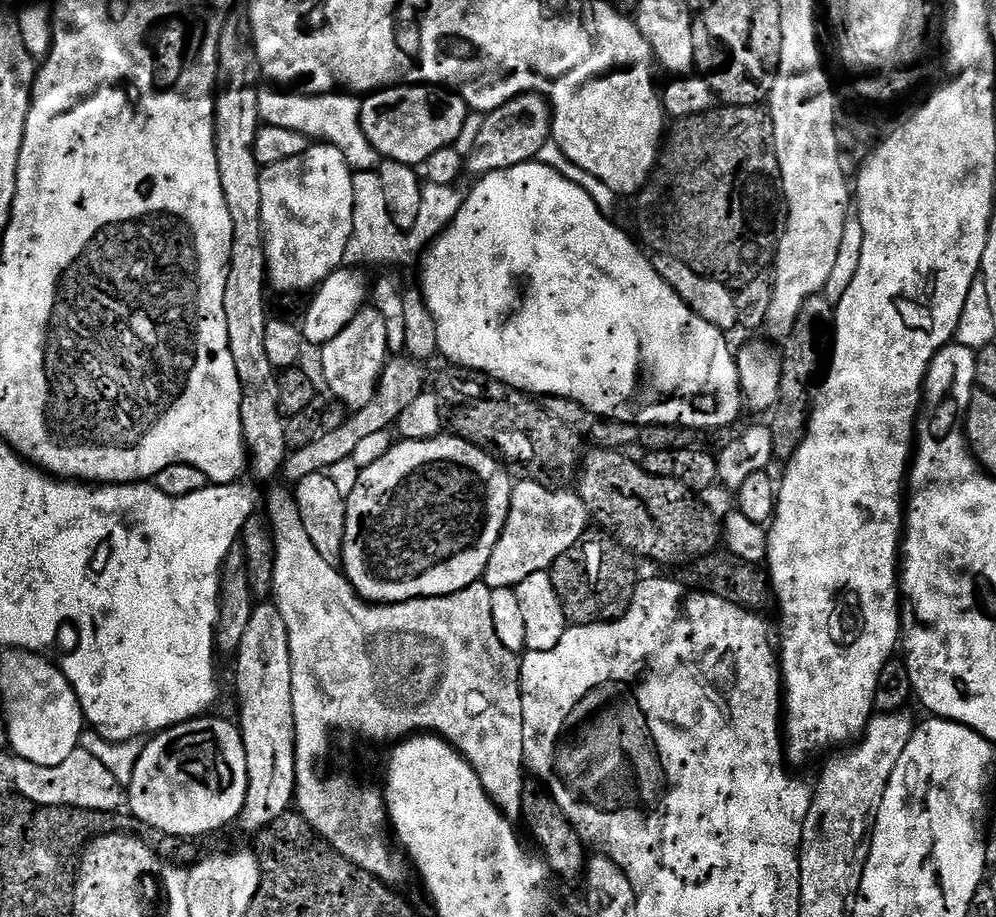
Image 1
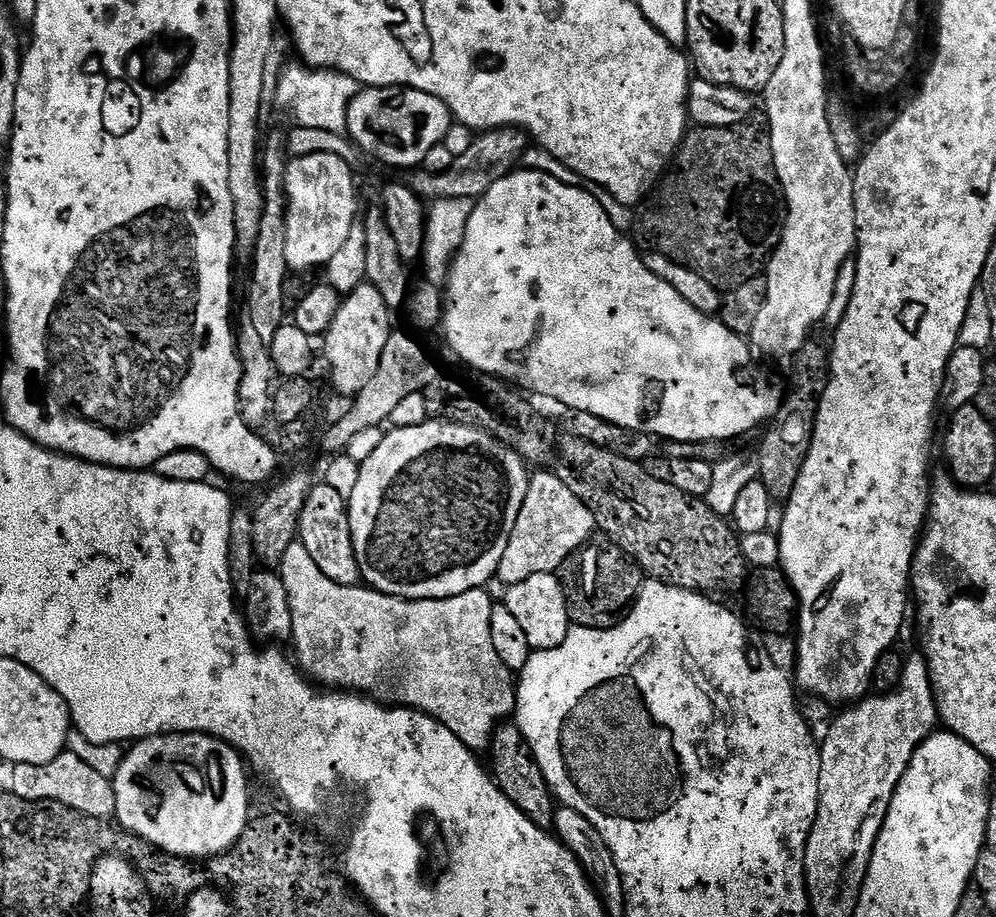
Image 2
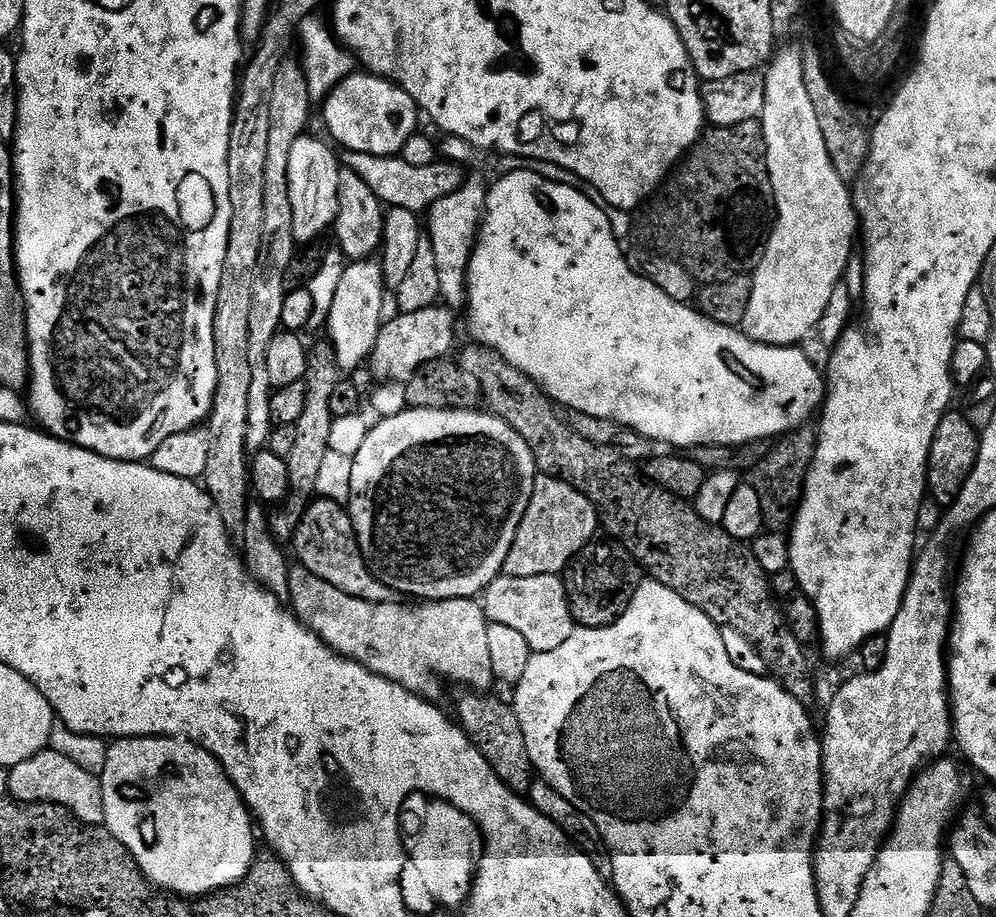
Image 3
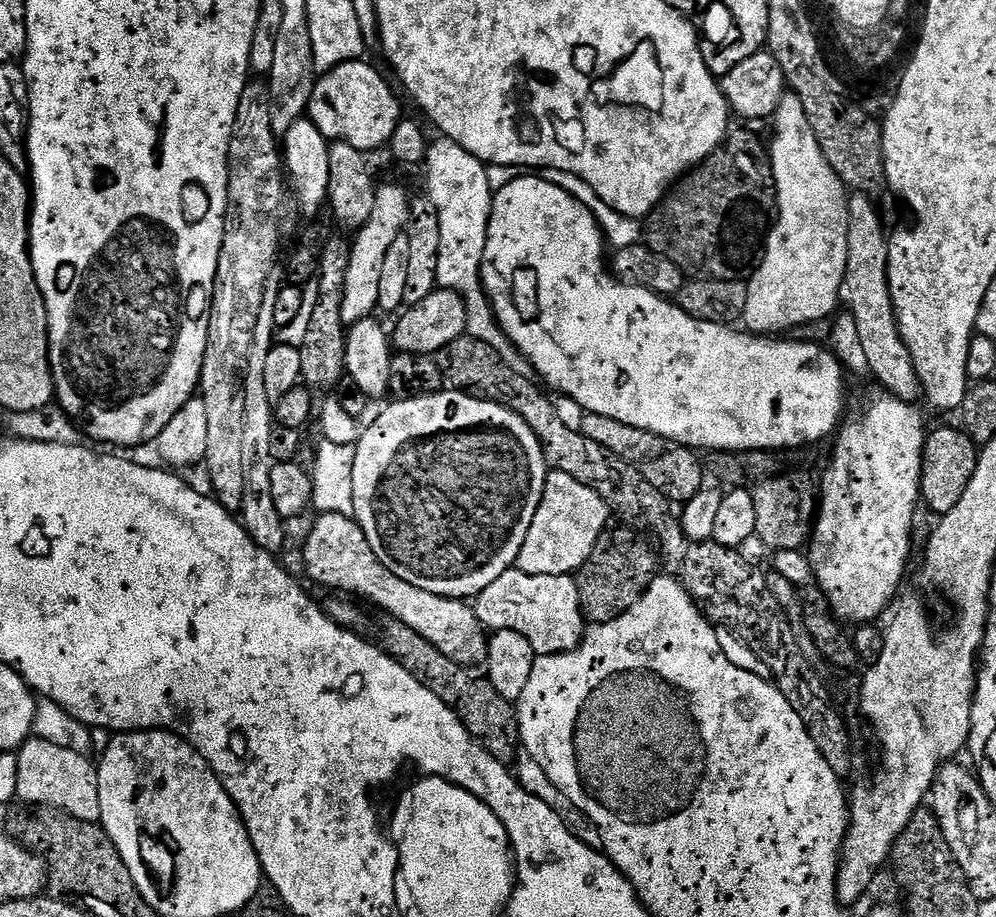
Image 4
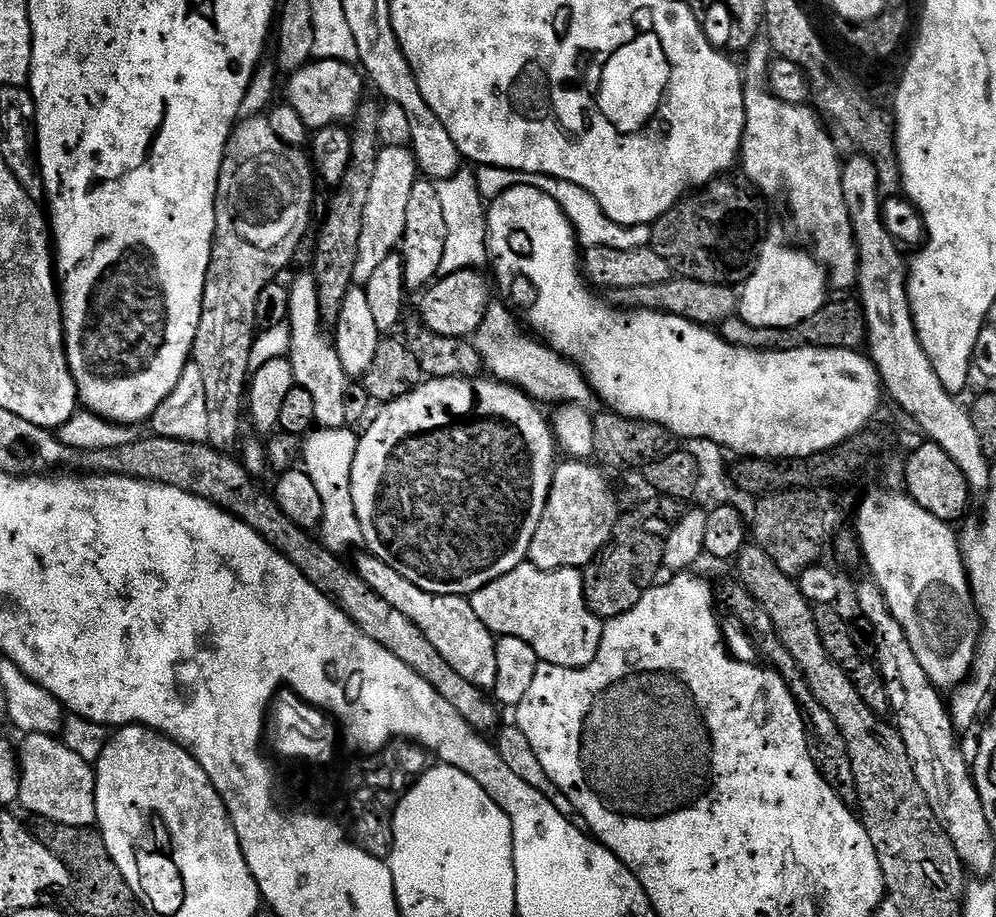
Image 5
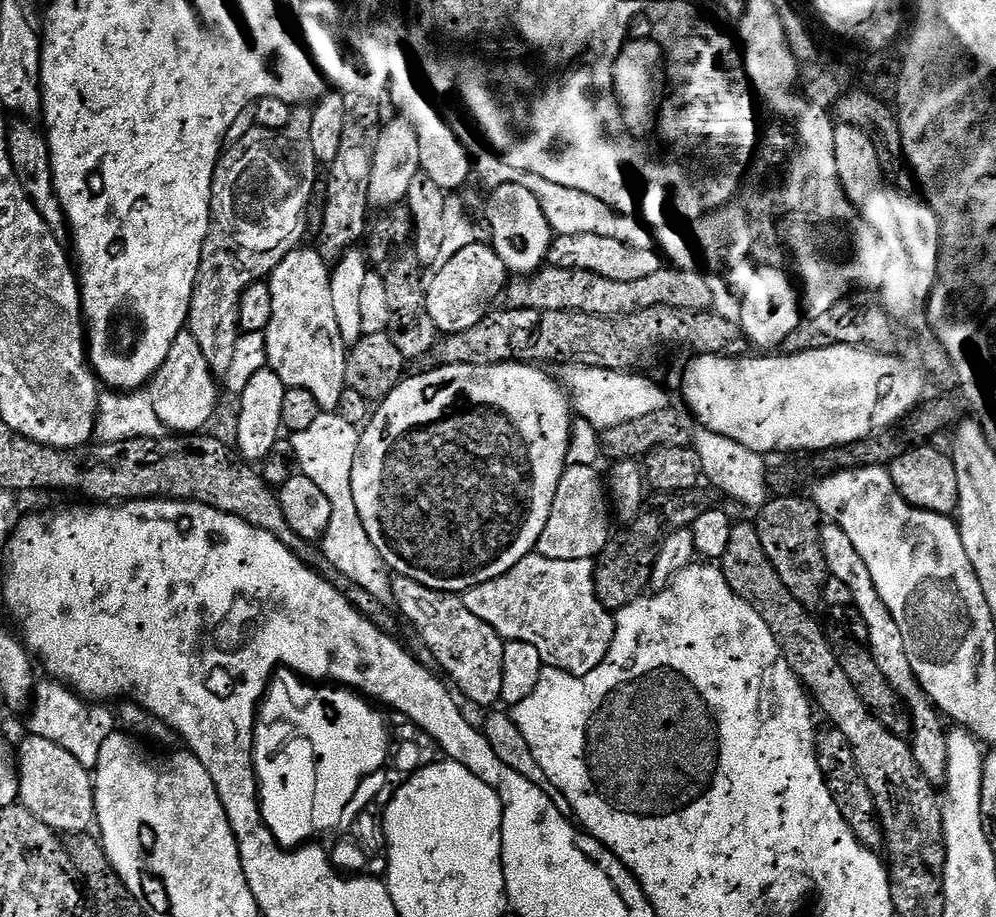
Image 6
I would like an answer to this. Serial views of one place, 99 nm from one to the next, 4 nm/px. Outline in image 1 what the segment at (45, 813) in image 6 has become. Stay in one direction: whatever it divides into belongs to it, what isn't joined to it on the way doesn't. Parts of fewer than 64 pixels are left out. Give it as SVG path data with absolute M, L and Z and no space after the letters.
M76 748L66 762L58 762L58 766L34 766L34 762L26 762L19 758L13 759L12 784L19 795L26 797L35 804L46 806L70 806L71 808L85 808L99 812L114 812L122 804L122 786L84 748Z

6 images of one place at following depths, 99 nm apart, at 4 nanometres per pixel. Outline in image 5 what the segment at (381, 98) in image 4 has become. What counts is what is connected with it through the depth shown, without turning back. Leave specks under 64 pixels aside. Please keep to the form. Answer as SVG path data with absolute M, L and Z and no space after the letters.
M337 60L310 62L305 68L299 68L297 72L291 73L290 80L292 80L291 106L298 110L298 118L302 118L302 122L309 130L329 128L332 124L343 125L351 121L365 99L365 77L353 65L343 64Z

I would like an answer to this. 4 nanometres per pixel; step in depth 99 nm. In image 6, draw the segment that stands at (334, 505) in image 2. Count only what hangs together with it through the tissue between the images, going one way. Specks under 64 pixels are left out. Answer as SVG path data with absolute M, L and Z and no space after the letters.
M393 575L391 581L391 603L396 604L395 611L400 611L416 627L416 632L420 635L419 643L428 648L430 654L434 654L439 671L451 681L454 688L456 683L455 691L485 710L499 705L505 640L490 626L486 626L482 618L474 618L474 614L466 610L459 595L430 590L422 586L422 582L414 582L414 578L405 576Z

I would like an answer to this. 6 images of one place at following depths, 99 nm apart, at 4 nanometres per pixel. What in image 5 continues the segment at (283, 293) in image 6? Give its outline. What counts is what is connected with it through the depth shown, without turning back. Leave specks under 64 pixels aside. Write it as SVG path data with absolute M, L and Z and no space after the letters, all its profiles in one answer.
M311 274L297 278L288 288L288 319L286 325L292 332L287 359L292 364L295 387L306 390L314 399L314 414L321 428L338 429L346 426L343 397L350 377L345 372L336 353L335 343L324 331L318 306L318 286Z

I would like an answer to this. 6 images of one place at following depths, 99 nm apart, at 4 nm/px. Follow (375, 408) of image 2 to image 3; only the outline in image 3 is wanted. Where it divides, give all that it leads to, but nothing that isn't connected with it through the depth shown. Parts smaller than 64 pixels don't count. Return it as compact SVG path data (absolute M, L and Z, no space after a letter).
M433 306L418 312L400 312L396 317L385 319L380 326L378 342L370 357L370 369L377 376L377 381L404 384L430 362L443 360L449 355L452 343L456 340L456 320L453 313L444 306Z

